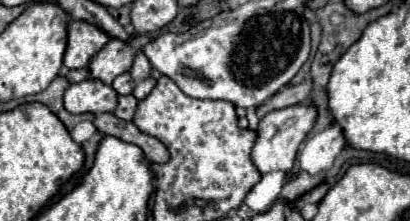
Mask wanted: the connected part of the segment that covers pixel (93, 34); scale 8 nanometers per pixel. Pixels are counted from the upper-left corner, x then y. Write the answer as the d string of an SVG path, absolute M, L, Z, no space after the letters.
M71 21L63 65L67 69L87 67L93 55L97 55L107 41L107 33L103 33L103 29L99 29L97 25L87 21Z

